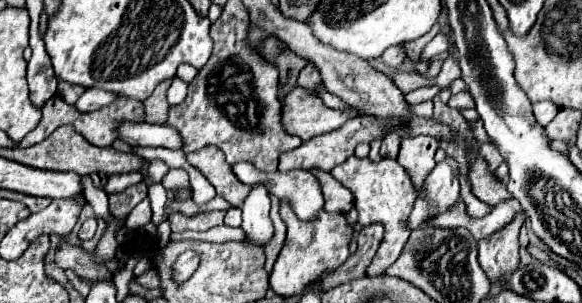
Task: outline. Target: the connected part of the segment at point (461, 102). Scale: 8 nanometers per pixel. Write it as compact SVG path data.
M467 90L459 92L459 94L453 94L451 100L449 100L449 106L457 108L457 110L463 110L463 108L475 108L475 102L471 98L471 94Z

